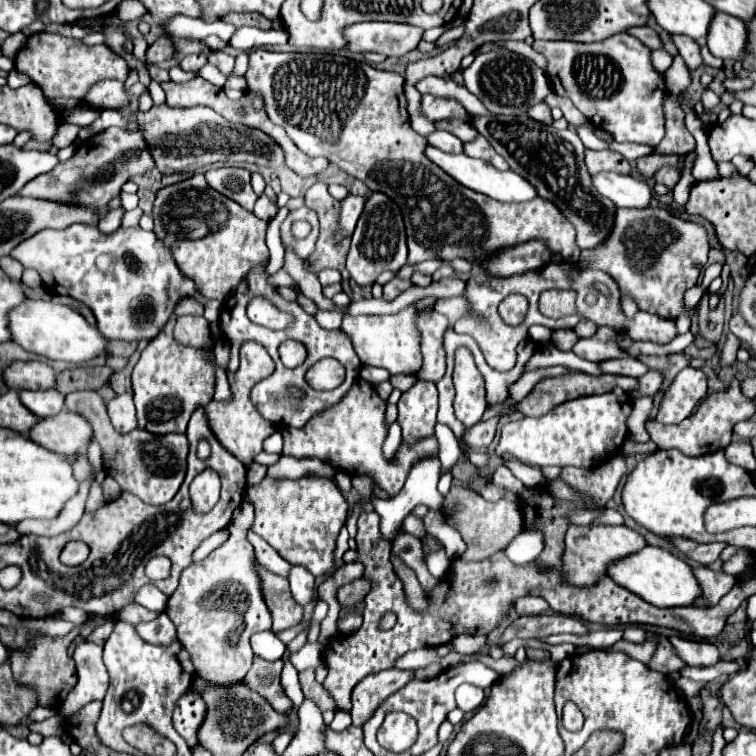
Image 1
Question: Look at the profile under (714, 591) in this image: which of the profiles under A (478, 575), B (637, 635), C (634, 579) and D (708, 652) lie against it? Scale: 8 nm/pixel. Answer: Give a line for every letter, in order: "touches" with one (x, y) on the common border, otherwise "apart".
A: touches (723, 595)
B: apart
C: touches (696, 581)
D: apart

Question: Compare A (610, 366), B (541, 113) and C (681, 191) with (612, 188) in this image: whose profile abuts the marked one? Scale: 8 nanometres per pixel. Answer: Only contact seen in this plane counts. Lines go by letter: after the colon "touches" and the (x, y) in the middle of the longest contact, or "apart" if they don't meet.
A: apart
B: apart
C: apart

